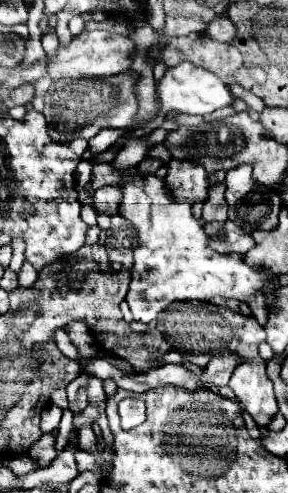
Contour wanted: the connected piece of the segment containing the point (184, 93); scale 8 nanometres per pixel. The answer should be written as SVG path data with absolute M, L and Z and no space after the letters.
M180 62L172 68L168 68L164 72L164 76L158 82L158 96L162 102L162 108L166 112L174 110L174 112L182 112L182 114L212 114L218 108L230 106L232 102L232 94L228 90L228 86L214 76L212 72L206 72L204 68L198 68L190 62Z

